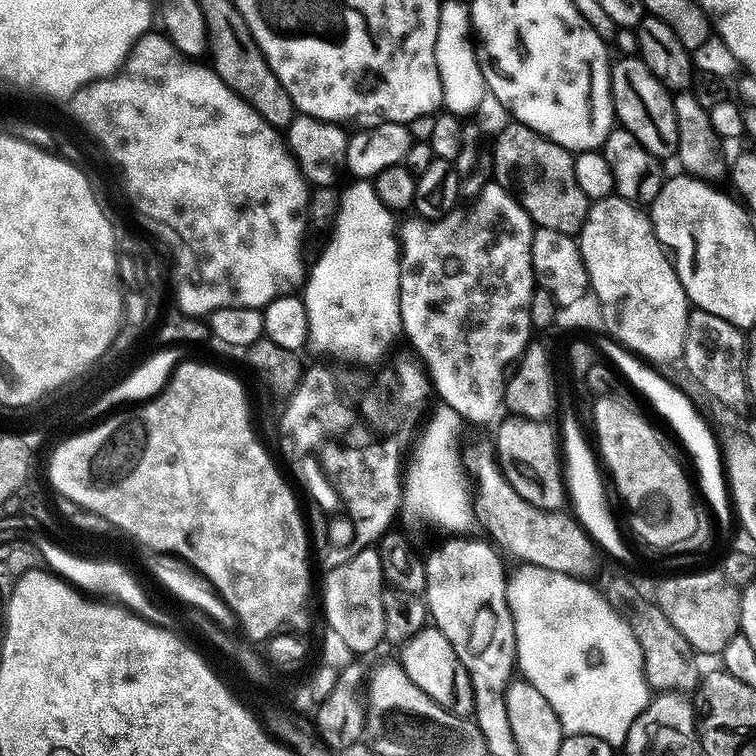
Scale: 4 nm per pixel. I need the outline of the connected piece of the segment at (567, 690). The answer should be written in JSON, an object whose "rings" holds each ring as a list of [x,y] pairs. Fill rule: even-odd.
{"rings":[[[521,563],[507,577],[506,585],[508,587],[508,605],[512,611],[514,618],[514,630],[516,631],[516,662],[518,672],[523,679],[528,681],[528,684],[535,686],[538,694],[542,694],[542,698],[546,698],[546,702],[550,702],[550,706],[554,710],[554,714],[558,714],[558,722],[564,728],[567,735],[594,735],[597,738],[602,738],[610,745],[623,745],[626,734],[630,730],[630,726],[644,712],[644,707],[650,699],[650,689],[646,678],[644,677],[644,659],[642,658],[642,650],[636,652],[638,642],[634,638],[634,634],[630,630],[627,620],[612,607],[609,597],[604,596],[596,588],[591,588],[588,585],[587,579],[579,576],[567,576],[561,572],[554,570],[546,570],[539,568],[533,564]]]}

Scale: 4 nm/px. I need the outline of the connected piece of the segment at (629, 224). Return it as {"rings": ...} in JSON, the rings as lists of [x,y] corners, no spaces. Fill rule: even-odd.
{"rings":[[[615,194],[595,201],[579,230],[580,253],[586,262],[590,292],[600,300],[606,328],[630,352],[648,362],[684,355],[690,301],[676,273],[676,265],[652,228],[647,211]]]}

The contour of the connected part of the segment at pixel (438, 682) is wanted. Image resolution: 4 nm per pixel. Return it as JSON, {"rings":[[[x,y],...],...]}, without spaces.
{"rings":[[[425,626],[419,634],[412,636],[399,652],[398,662],[406,670],[410,682],[418,686],[418,690],[422,690],[455,716],[467,717],[473,711],[472,683],[468,671],[462,666],[458,654],[454,654],[454,646],[446,642],[446,634],[442,634],[434,626]]]}

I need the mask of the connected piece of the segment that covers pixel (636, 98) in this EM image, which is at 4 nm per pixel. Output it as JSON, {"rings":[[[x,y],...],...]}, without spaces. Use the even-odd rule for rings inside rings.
{"rings":[[[639,55],[624,56],[611,65],[612,111],[619,127],[630,130],[650,154],[661,158],[676,156],[678,150],[678,118],[673,93],[659,80]]]}

